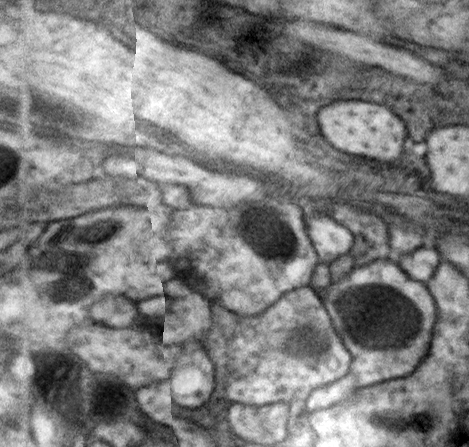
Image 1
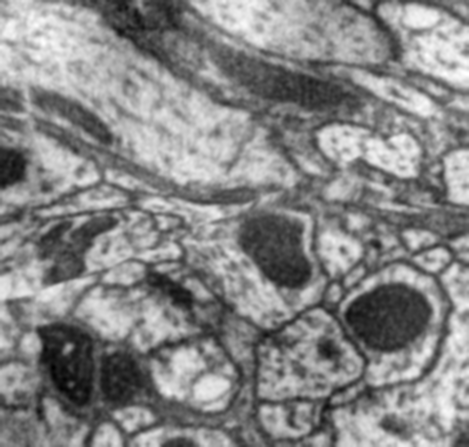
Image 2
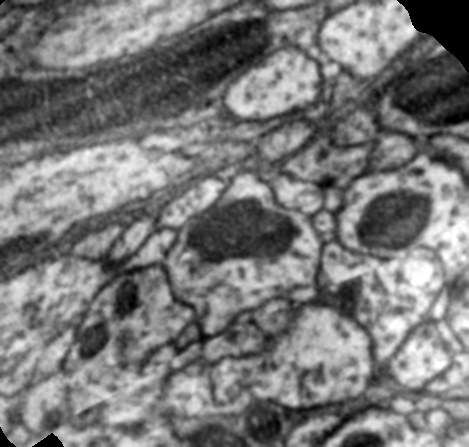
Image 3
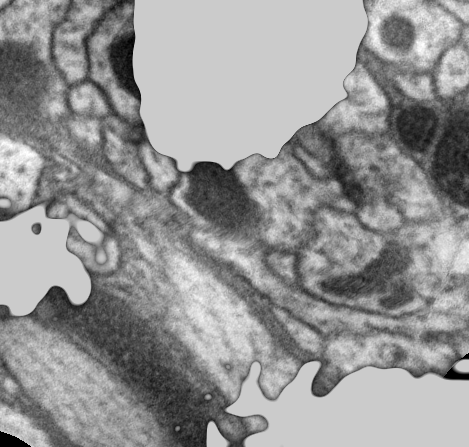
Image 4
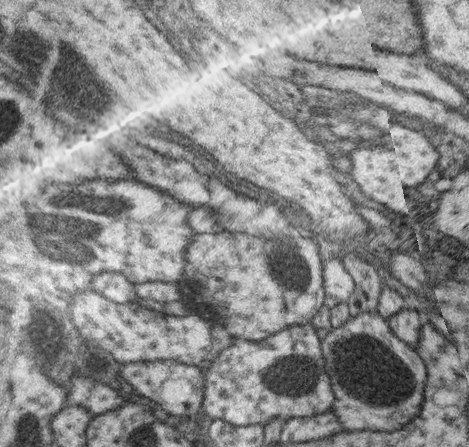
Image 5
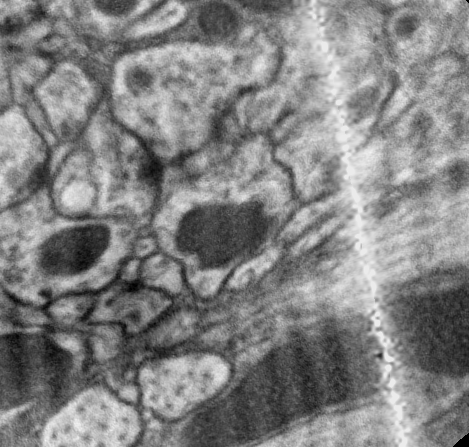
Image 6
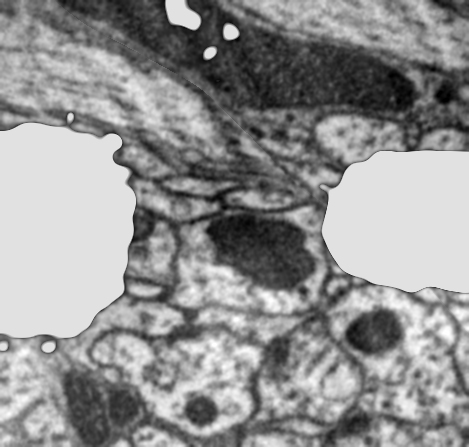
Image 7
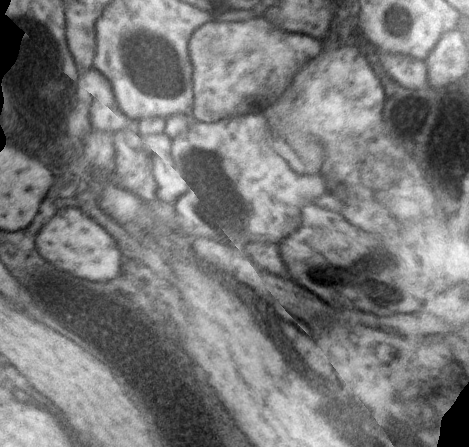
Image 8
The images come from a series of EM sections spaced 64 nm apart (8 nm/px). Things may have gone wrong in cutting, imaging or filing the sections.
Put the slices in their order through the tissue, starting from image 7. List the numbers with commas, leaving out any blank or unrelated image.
7, 6, 3, 8, 4, 2, 1, 5

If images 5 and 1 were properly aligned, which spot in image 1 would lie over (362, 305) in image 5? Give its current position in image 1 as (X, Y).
(367, 255)

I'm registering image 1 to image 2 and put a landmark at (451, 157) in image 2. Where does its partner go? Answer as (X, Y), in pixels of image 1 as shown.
(435, 136)

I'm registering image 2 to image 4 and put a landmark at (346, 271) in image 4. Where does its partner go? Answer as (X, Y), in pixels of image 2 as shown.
(109, 234)

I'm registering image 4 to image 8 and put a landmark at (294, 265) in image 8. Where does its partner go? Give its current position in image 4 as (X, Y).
(310, 277)

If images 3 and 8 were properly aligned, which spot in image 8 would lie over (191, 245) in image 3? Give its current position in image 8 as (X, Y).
(247, 228)

